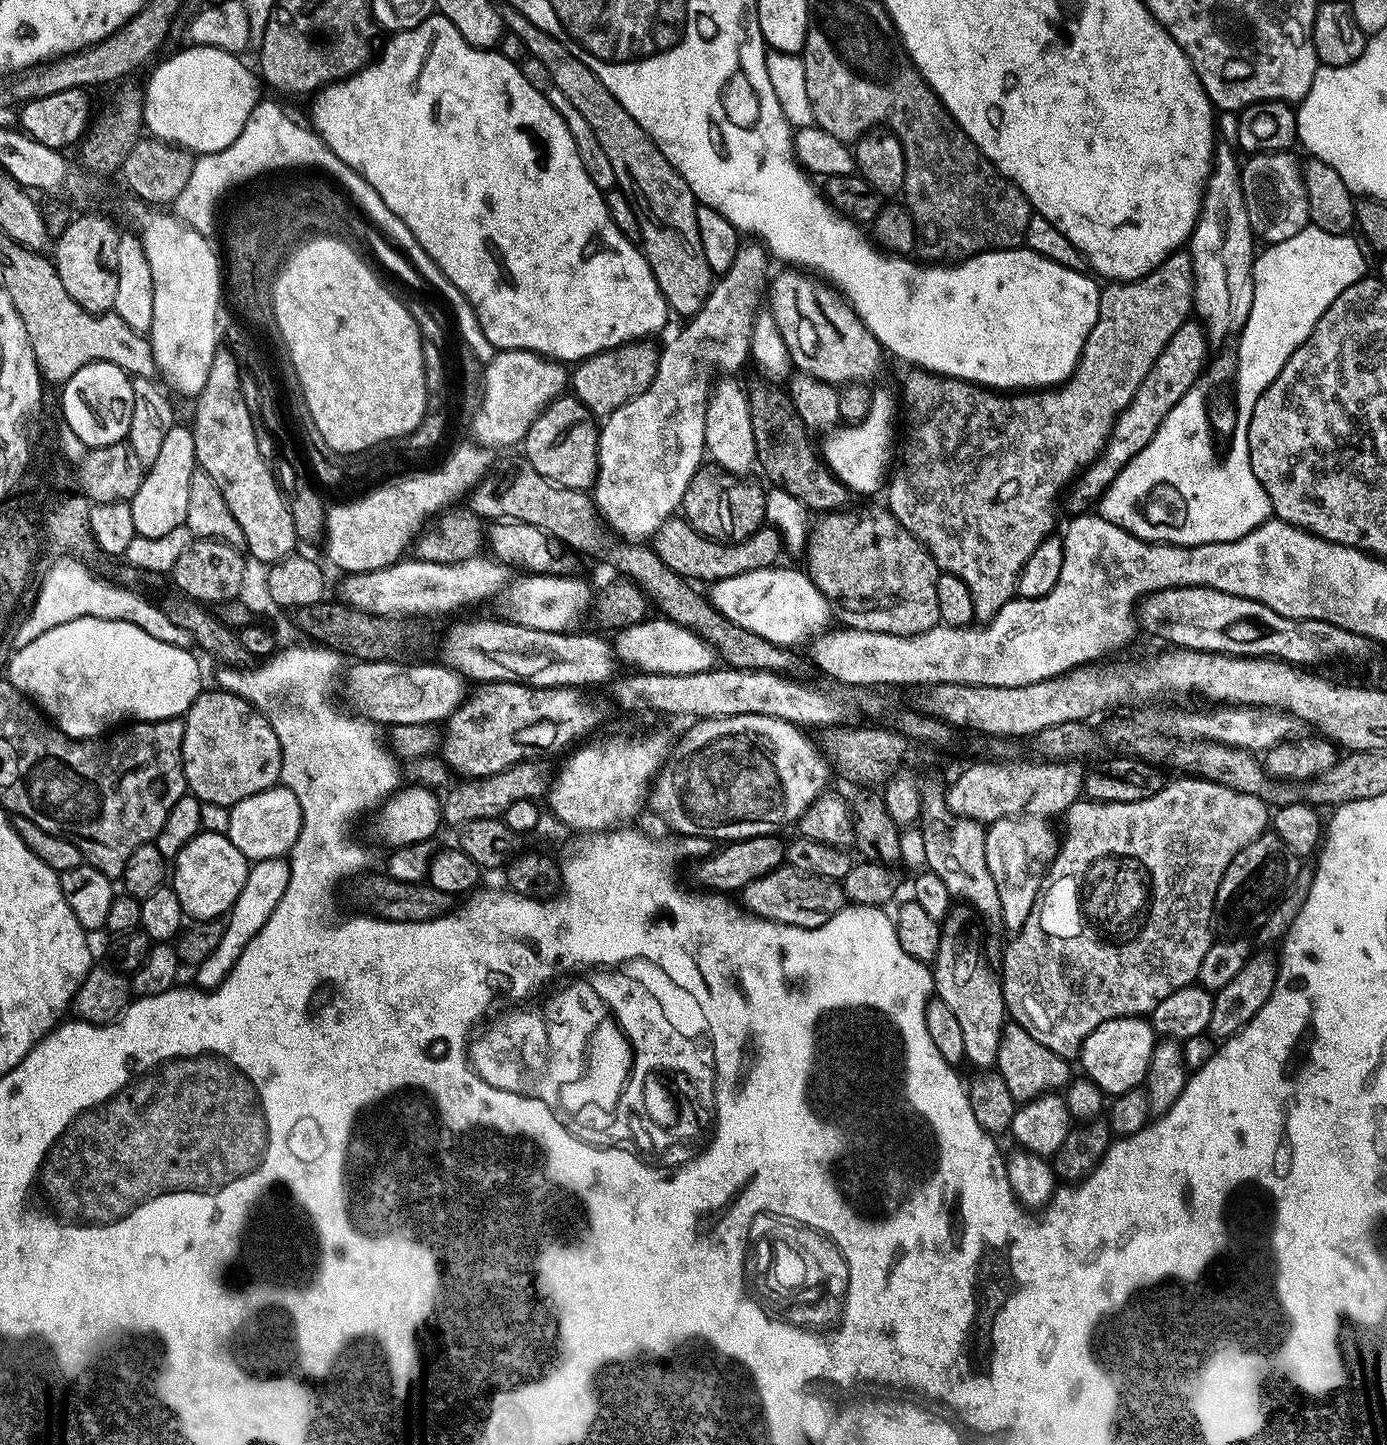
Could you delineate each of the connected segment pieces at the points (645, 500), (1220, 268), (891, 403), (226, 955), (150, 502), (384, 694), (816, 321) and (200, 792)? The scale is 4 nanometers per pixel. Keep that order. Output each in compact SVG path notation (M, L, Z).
M750 240L743 243L734 266L715 283L702 311L691 317L685 323L688 325L665 346L664 352L659 353L658 374L650 390L646 390L642 398L634 398L634 402L622 406L622 410L603 421L594 499L596 511L617 537L628 542L651 541L656 531L683 509L691 482L706 464L707 408L714 389L712 371L720 367L736 372L744 363L749 363L753 324L768 282L768 277L765 276L768 272L768 260L770 261L770 254L761 241Z
M1221 143L1217 147L1212 176L1208 179L1208 188L1204 192L1204 209L1200 211L1200 221L1192 231L1190 241L1194 277L1194 312L1197 317L1200 315L1199 323L1213 345L1220 344L1231 336L1233 338L1240 336L1251 314L1252 296L1255 290L1252 272L1256 264L1258 249L1256 250L1256 236L1252 233L1251 214L1253 213L1244 196L1241 161L1236 161L1237 153L1233 145L1229 144Z
M882 388L882 396L880 396L880 402L878 404L871 404L871 409L865 420L861 423L848 424L833 429L829 436L824 450L822 448L822 458L829 469L831 469L833 475L849 488L853 495L860 496L874 496L878 493L880 495L887 489L891 475L893 473L892 460L896 458L898 450L898 442L896 446L896 426L900 424L900 404L899 401L894 398L893 391Z
M287 859L262 860L251 865L246 878L246 886L242 890L238 902L232 907L230 919L227 921L224 937L218 950L214 950L214 954L210 954L210 958L206 958L206 962L201 964L195 973L197 982L201 984L197 985L201 989L215 990L227 982L229 974L236 969L237 962L250 946L252 939L264 929L266 922L270 922L278 902L282 902L282 898L290 886L291 877L292 865Z
M177 426L166 434L166 442L158 454L158 462L147 469L138 494L130 502L134 514L134 530L142 538L166 538L173 530L185 527L190 512L190 485L198 471L196 434L191 427Z
M420 662L376 664L353 663L348 672L348 700L355 715L377 726L443 725L461 708L466 699L466 680L459 671L435 664Z
M784 270L775 281L771 281L768 296L798 296L800 313L817 328L820 342L826 344L819 347L818 358L824 368L814 368L814 380L844 384L840 386L873 385L882 372L884 349L847 300L829 285L822 286L808 276L812 277L798 270Z
M215 690L216 692L201 691L200 697L194 702L194 706L188 711L184 720L184 729L186 730L186 738L184 739L184 773L186 774L186 782L188 783L188 792L195 796L201 804L213 804L214 806L222 806L226 809L232 809L235 804L246 802L250 798L254 798L263 792L269 792L271 788L277 787L281 783L284 775L284 751L280 745L280 739L276 733L276 729L272 722L268 722L264 716L265 713L256 705L242 697L234 695L232 692L223 690Z

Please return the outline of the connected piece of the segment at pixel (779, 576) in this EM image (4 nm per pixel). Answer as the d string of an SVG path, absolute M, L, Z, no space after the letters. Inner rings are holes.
M784 567L764 568L738 578L720 580L711 587L709 601L740 629L750 630L780 647L801 647L800 644L809 643L831 629L834 608L807 571Z

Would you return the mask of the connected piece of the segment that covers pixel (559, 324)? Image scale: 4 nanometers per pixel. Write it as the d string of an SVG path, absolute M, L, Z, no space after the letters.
M442 15L431 16L426 22L422 22L422 26L418 26L409 32L397 32L391 37L392 40L384 48L384 53L379 53L378 59L369 64L363 72L350 77L349 80L341 80L338 84L329 84L323 92L315 97L316 105L312 108L311 127L317 136L328 145L328 149L334 154L338 154L338 158L342 158L342 162L346 162L346 166L350 166L356 172L361 172L366 178L366 182L370 182L370 186L374 186L374 190L378 190L378 194L382 198L382 202L386 202L386 206L390 206L390 210L394 210L394 214L398 214L398 218L402 218L402 222L406 222L406 226L410 226L410 230L414 234L414 238L418 238L418 242L422 246L422 250L426 250L426 254L430 254L430 258L442 270L442 274L446 274L446 278L450 278L450 282L454 282L454 286L458 286L458 290L462 290L462 294L470 302L470 306L474 310L474 314L478 318L478 322L482 326L482 330L486 334L486 338L490 338L490 342L498 350L508 351L530 351L543 353L547 344L560 344L556 348L555 359L560 362L569 362L568 360L583 362L590 356L599 356L601 354L611 353L613 350L620 350L623 344L632 344L635 340L644 340L647 336L656 336L668 324L668 316L670 317L670 309L666 298L662 294L662 290L658 286L658 282L654 278L652 268L648 264L648 259L644 256L643 251L639 247L636 248L630 241L624 237L624 232L618 225L612 221L612 212L608 209L605 193L600 191L598 186L594 186L594 182L590 182L590 174L586 174L586 166L582 162L582 158L578 154L578 142L574 142L574 134L570 134L570 126L566 126L566 122L562 118L562 114L558 114L558 110L554 110L554 106L548 101L547 95L538 90L534 90L533 86L523 76L523 70L519 63L507 60L504 56L499 56L499 51L485 50L483 48L475 48L470 46L470 42L466 42L466 38L462 38L462 34L458 34L458 26L454 26L454 22L450 22L450 18Z

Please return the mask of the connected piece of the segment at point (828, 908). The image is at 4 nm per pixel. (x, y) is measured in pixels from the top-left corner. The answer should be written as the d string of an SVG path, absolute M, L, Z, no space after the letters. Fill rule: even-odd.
M787 866L745 886L742 890L743 896L743 907L751 915L791 928L820 928L846 907L845 891L837 881L806 876L802 872L793 872Z

